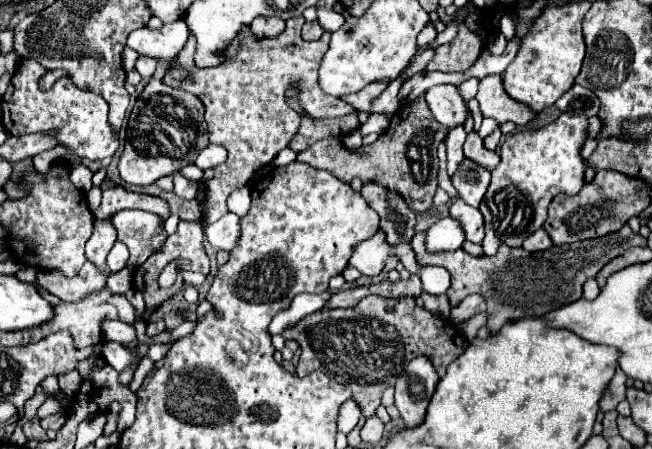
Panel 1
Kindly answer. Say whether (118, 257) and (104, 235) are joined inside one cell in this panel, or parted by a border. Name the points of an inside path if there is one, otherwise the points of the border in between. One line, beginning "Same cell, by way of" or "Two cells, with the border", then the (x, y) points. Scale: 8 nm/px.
Two cells, with the border (109, 272), (109, 268), (107, 265), (107, 257), (110, 253), (110, 250), (112, 249), (112, 246), (114, 246), (117, 240)

